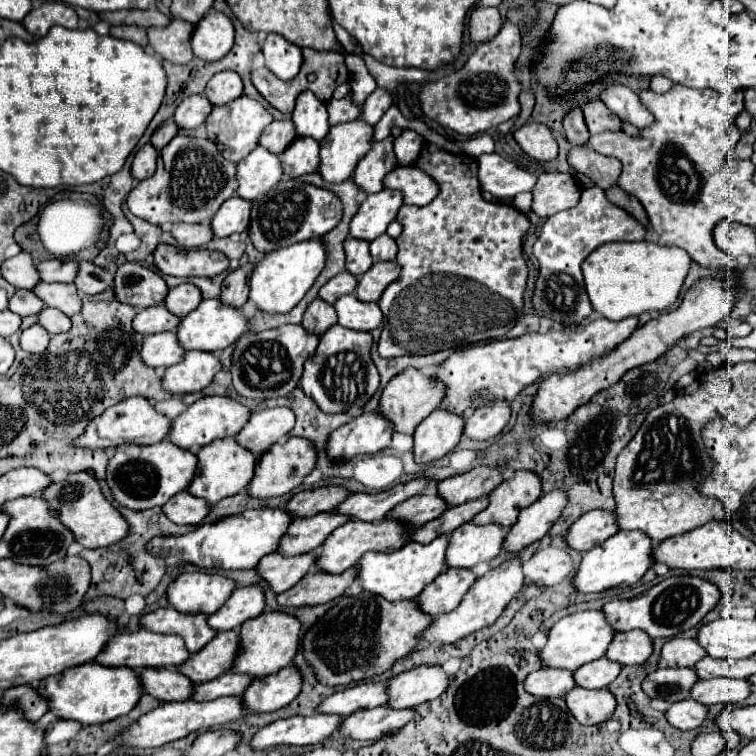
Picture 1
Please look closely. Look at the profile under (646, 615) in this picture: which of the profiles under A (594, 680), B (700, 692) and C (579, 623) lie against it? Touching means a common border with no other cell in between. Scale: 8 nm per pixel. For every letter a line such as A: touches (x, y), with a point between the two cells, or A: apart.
A: apart
B: apart
C: touches (607, 622)

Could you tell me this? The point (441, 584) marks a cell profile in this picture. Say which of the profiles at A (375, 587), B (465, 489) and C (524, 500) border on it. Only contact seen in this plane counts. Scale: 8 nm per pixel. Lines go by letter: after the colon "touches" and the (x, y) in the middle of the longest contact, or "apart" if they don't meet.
A: touches (429, 583)
B: apart
C: apart

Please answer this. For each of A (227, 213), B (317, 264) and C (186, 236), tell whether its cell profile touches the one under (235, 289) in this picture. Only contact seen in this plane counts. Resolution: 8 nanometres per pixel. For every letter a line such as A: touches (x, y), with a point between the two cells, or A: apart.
A: apart
B: touches (248, 280)
C: apart

